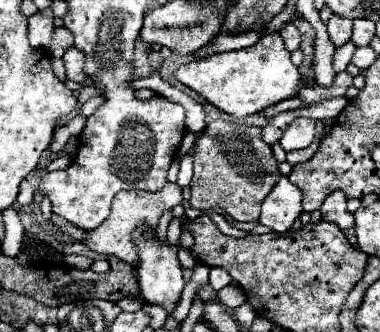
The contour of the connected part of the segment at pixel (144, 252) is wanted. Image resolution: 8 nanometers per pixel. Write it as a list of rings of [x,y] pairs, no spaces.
[[[145,226],[135,230],[133,240],[135,240],[139,256],[141,256],[141,264],[137,266],[137,276],[139,276],[139,288],[141,288],[143,300],[147,304],[161,306],[167,312],[173,312],[175,306],[181,300],[181,292],[183,292],[183,286],[185,286],[185,280],[183,280],[183,274],[181,274],[181,264],[177,260],[179,250],[175,246],[169,246],[167,242],[161,244],[159,238],[151,236]]]

